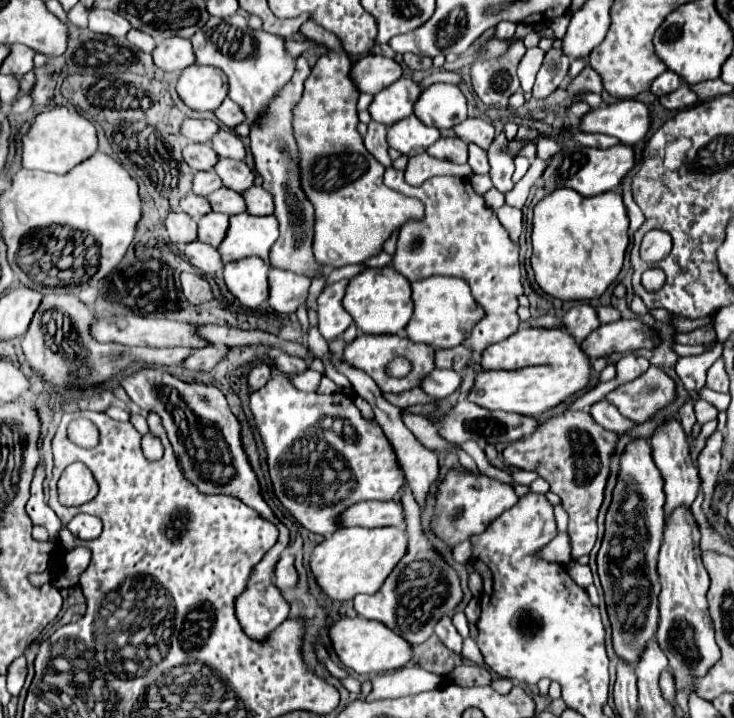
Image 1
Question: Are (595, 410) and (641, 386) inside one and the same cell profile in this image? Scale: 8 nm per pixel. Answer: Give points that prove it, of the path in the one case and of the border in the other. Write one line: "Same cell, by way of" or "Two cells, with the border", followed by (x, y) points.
Two cells, with the border (605, 398), (611, 404), (614, 404), (624, 417), (635, 421), (637, 424)

